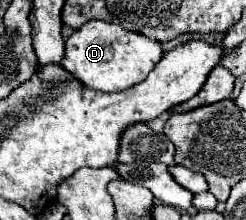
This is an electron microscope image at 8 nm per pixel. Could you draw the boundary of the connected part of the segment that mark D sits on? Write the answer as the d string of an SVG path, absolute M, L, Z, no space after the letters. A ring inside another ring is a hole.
M90 20L82 28L74 30L64 42L64 58L60 64L84 86L100 92L116 92L142 82L162 58L162 54L162 42L152 42L152 38L128 32L118 24Z

